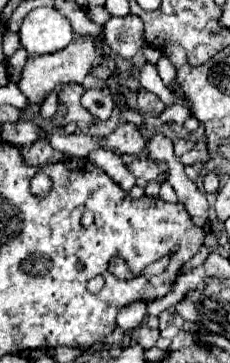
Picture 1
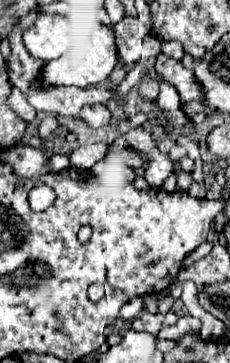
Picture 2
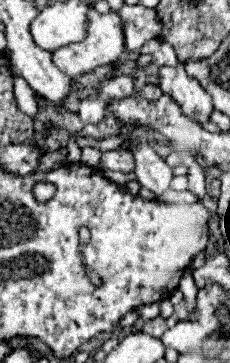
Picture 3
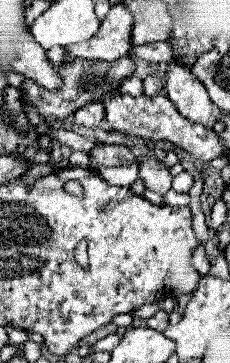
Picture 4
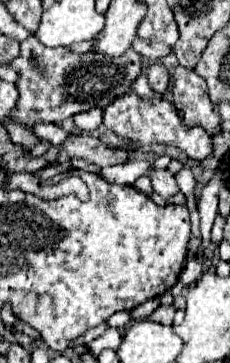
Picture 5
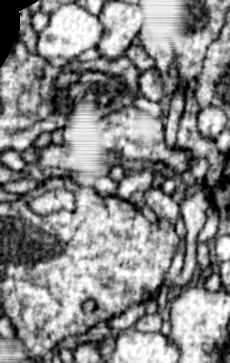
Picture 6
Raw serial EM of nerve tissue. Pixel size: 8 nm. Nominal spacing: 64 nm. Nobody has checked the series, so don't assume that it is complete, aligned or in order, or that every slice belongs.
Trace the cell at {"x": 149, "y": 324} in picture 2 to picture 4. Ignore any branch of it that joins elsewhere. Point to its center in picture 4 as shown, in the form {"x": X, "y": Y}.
{"x": 160, "y": 322}

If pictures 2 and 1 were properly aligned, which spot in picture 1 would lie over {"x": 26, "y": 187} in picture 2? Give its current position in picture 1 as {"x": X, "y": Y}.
{"x": 26, "y": 178}

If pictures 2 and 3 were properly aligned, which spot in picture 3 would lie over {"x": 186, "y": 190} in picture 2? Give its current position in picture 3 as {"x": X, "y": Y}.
{"x": 186, "y": 199}

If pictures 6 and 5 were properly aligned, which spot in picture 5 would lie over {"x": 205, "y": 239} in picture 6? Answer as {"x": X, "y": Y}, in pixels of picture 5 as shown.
{"x": 219, "y": 223}

